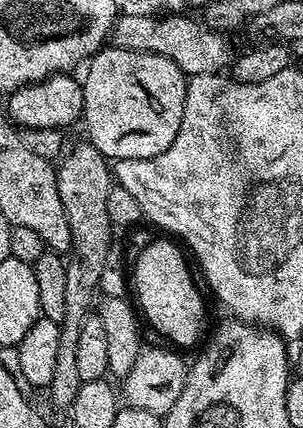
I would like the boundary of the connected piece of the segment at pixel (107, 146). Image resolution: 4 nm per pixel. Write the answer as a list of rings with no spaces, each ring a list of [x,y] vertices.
[[[114,45],[104,46],[103,50],[92,55],[86,64],[87,76],[82,76],[83,117],[87,123],[86,138],[109,161],[117,159],[148,159],[165,153],[181,129],[181,117],[185,113],[188,76],[169,57],[157,53],[141,53],[121,49]]]

